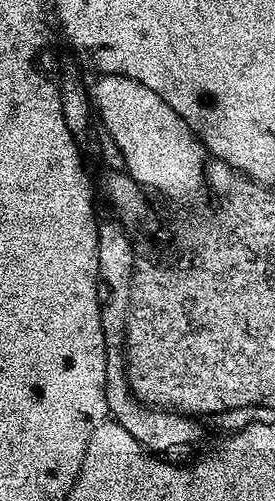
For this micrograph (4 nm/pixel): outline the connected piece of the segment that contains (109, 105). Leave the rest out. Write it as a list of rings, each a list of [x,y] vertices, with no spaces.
[[[102,75],[97,79],[101,80],[91,84],[92,107],[96,115],[97,112],[101,115],[101,124],[109,131],[108,139],[118,146],[127,167],[133,168],[133,176],[145,180],[145,184],[154,184],[157,193],[173,202],[182,200],[185,204],[193,204],[206,199],[205,145],[194,142],[193,136],[185,132],[185,124],[161,104],[159,94],[126,76]]]

